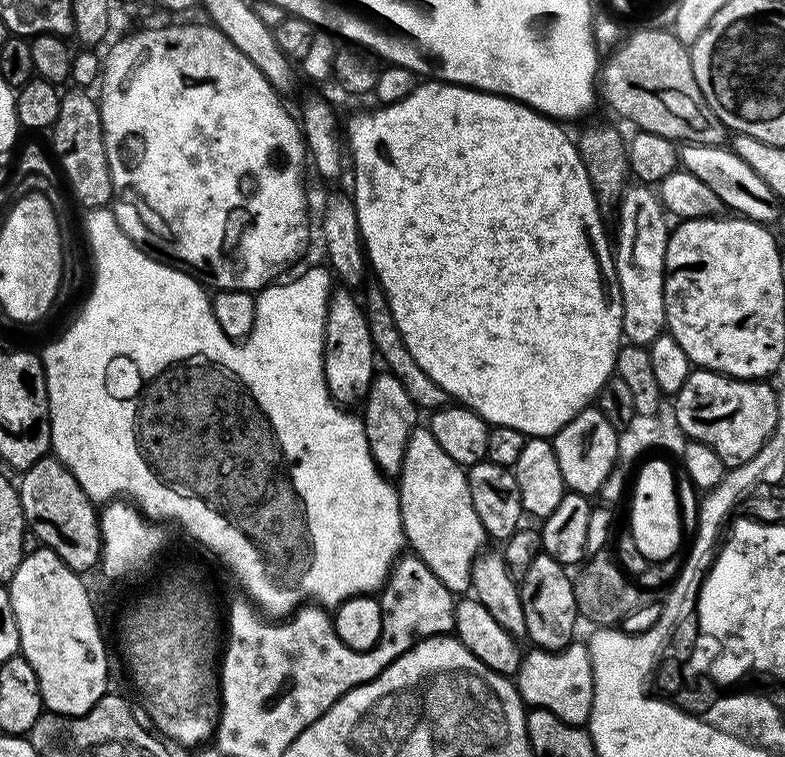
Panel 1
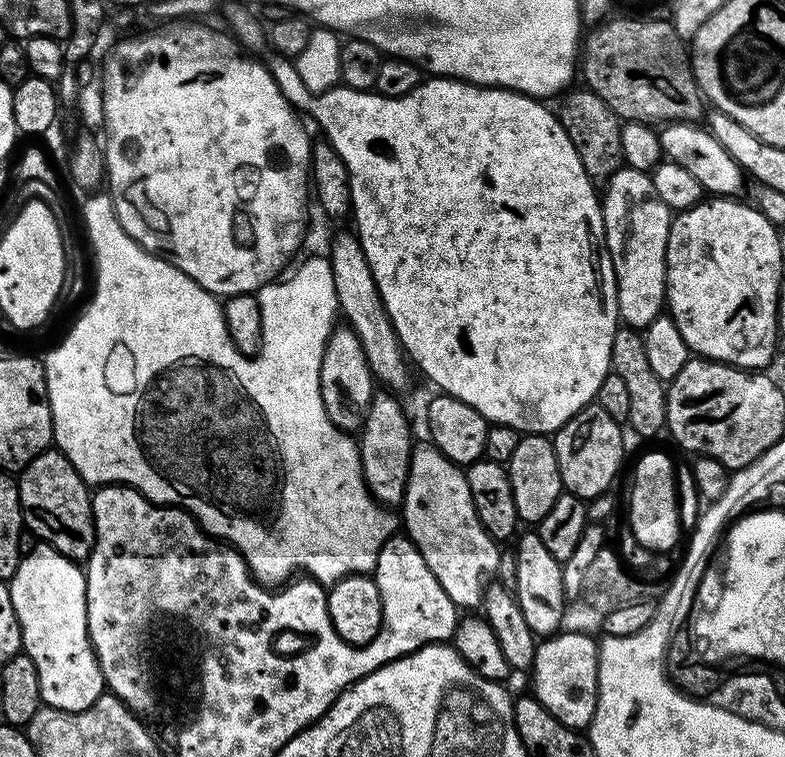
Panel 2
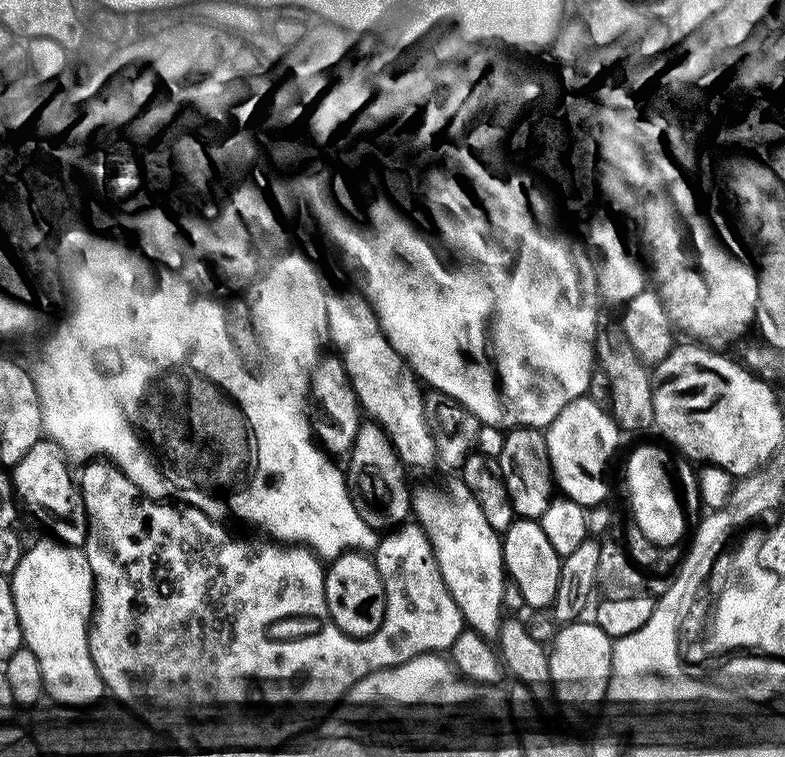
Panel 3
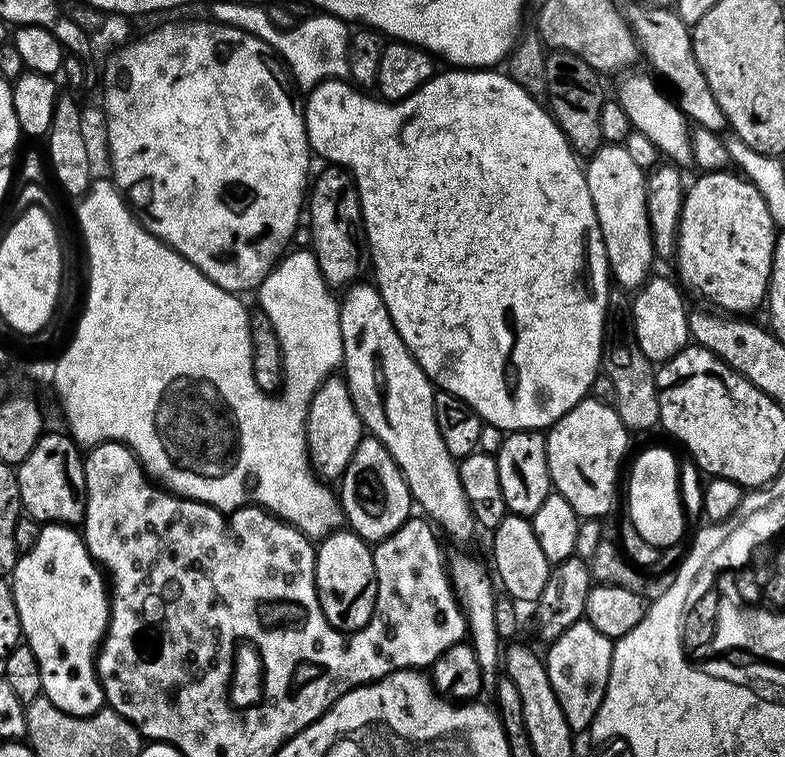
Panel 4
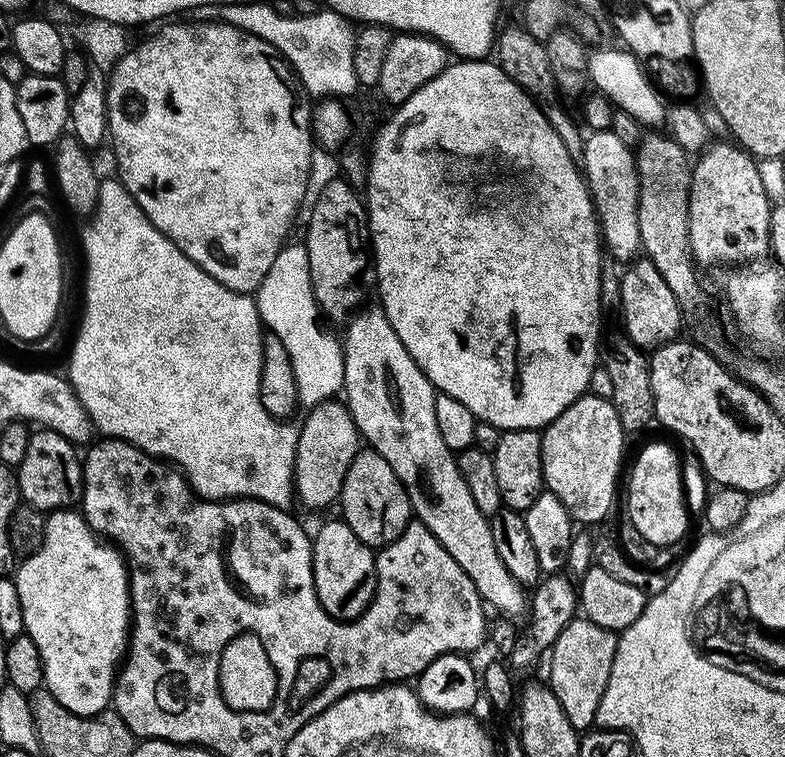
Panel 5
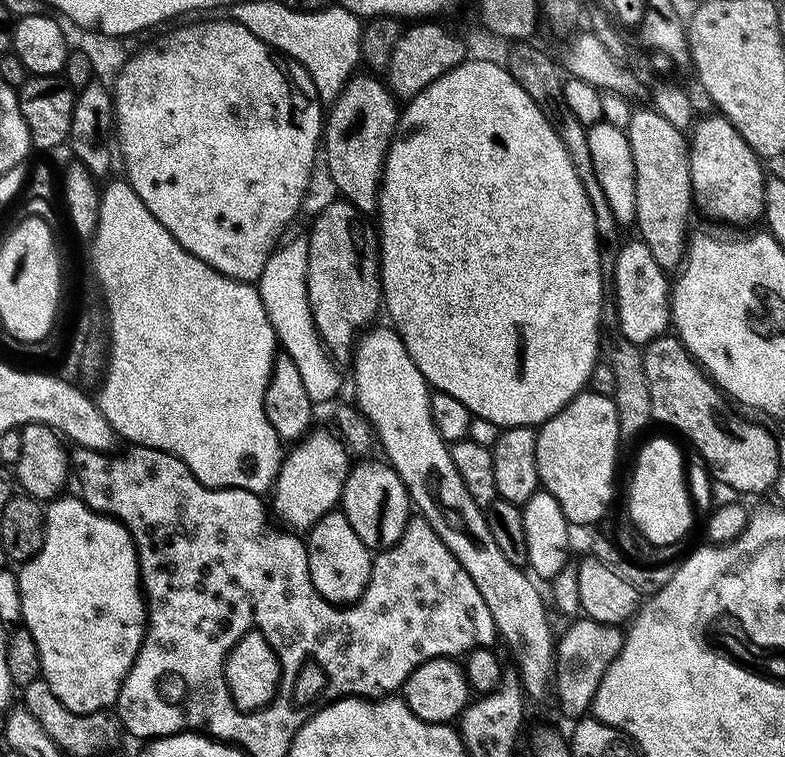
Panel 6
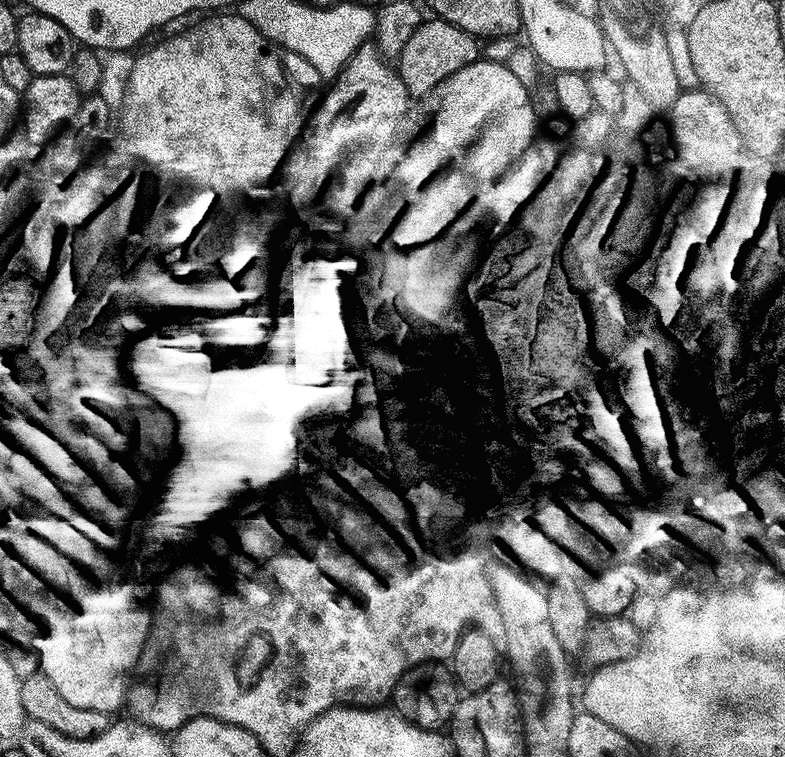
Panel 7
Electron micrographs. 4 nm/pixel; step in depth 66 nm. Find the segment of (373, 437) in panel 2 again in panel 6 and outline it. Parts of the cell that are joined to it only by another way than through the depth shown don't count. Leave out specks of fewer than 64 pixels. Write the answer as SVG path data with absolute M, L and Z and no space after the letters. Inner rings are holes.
M361 459L349 467L344 483L342 511L350 526L354 526L354 534L362 538L368 549L376 550L400 541L410 519L410 501L402 478L392 469L391 464L383 459L372 459Z

